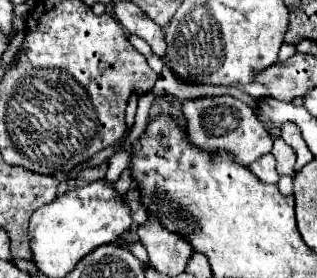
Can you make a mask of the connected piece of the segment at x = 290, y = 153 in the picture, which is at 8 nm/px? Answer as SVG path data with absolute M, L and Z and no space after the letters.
M278 138L278 140L274 140L274 148L272 148L272 154L274 154L274 158L276 158L276 162L278 162L278 174L288 174L288 176L294 176L296 172L294 172L294 162L296 162L296 154L294 154L294 150L282 140L282 138Z

